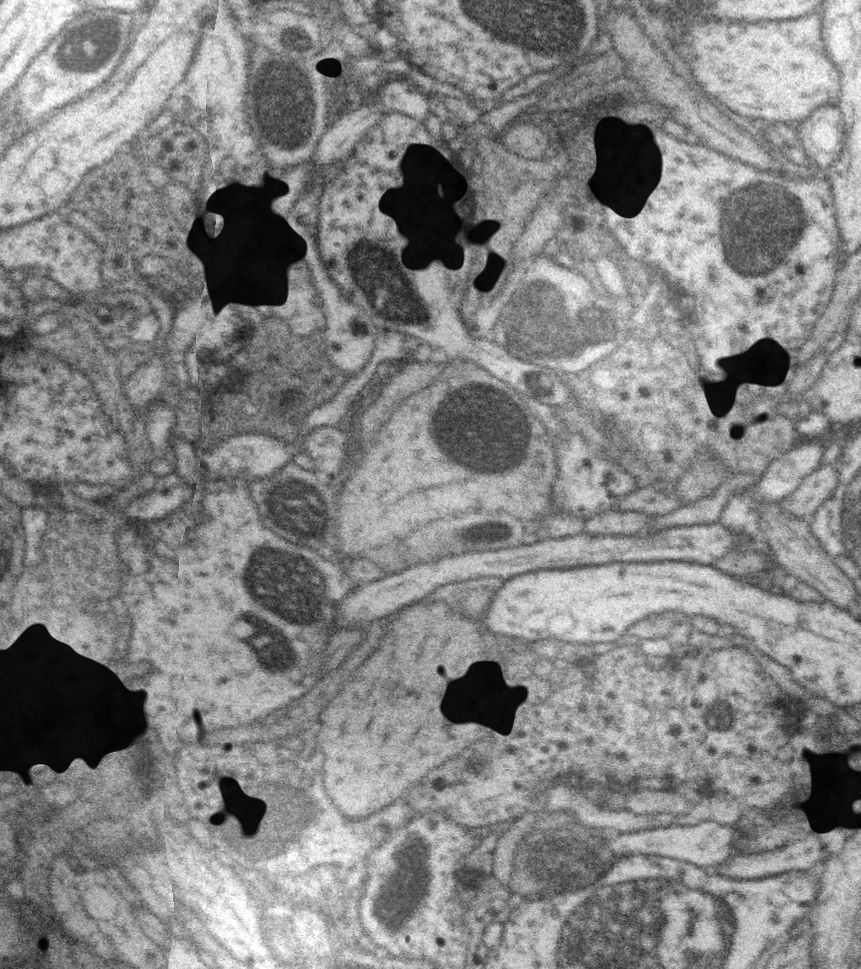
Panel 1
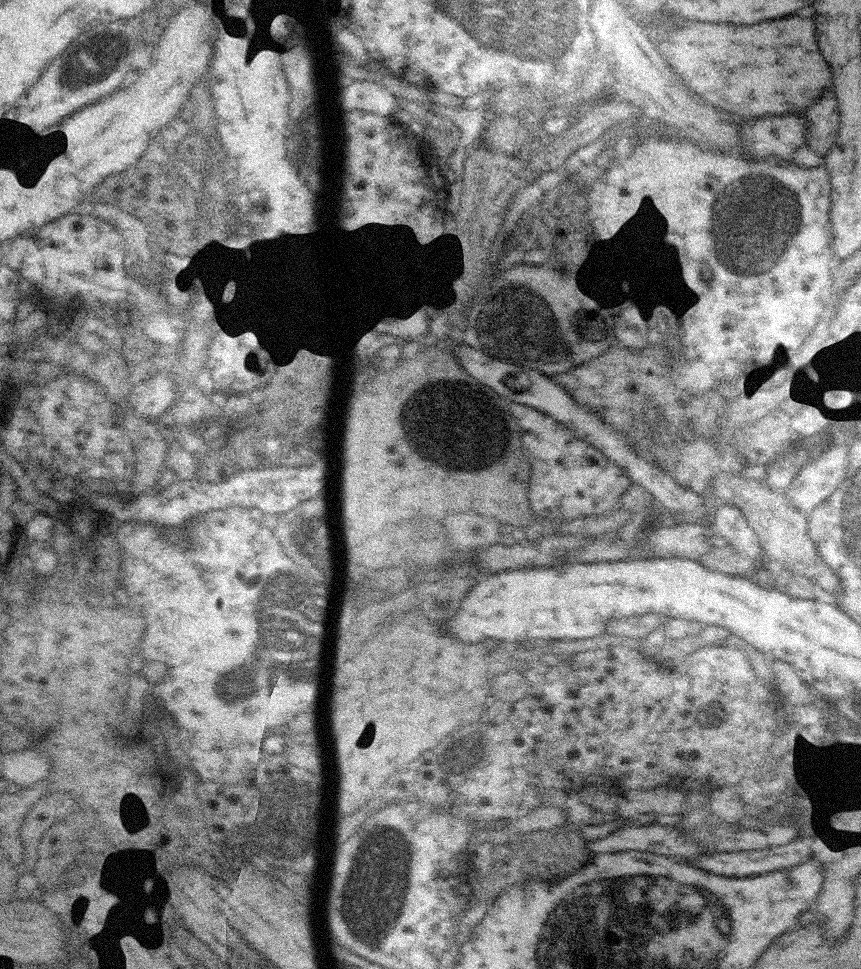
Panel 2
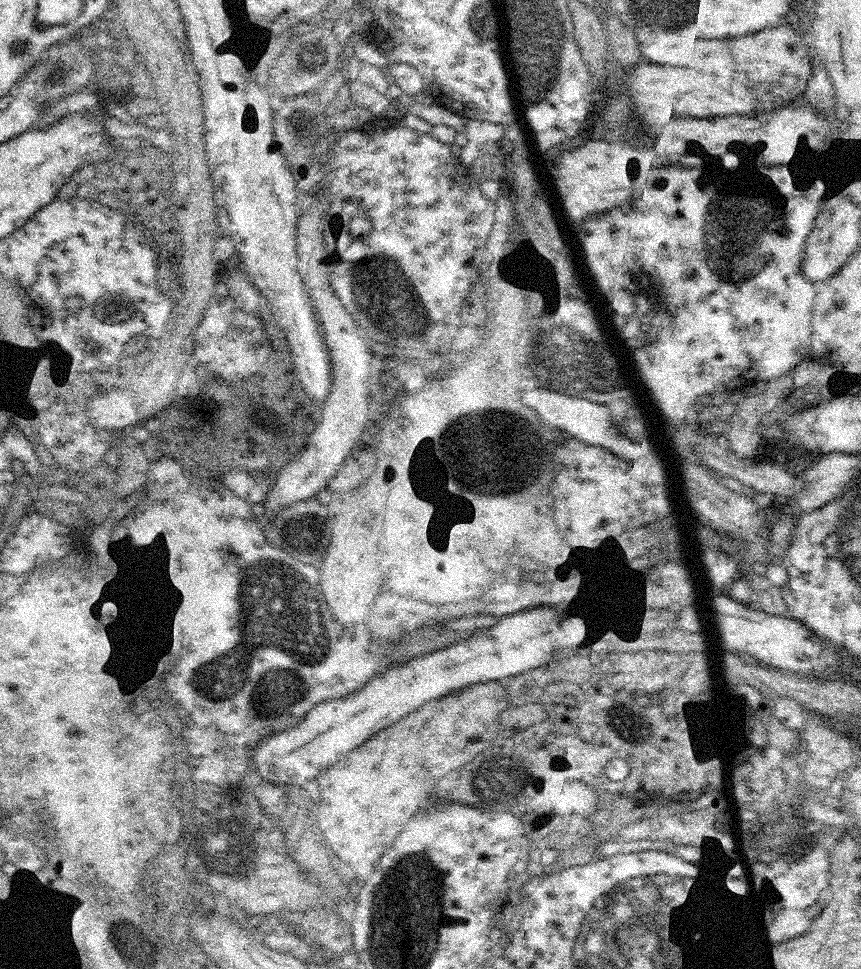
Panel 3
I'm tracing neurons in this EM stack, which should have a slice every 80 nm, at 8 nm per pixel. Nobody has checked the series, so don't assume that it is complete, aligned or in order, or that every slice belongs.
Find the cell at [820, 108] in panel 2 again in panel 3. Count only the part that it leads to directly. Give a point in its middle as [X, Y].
[820, 93]

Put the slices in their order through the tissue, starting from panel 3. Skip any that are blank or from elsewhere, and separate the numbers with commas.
3, 2, 1

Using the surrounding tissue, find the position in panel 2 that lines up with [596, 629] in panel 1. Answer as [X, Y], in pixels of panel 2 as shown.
[582, 627]

